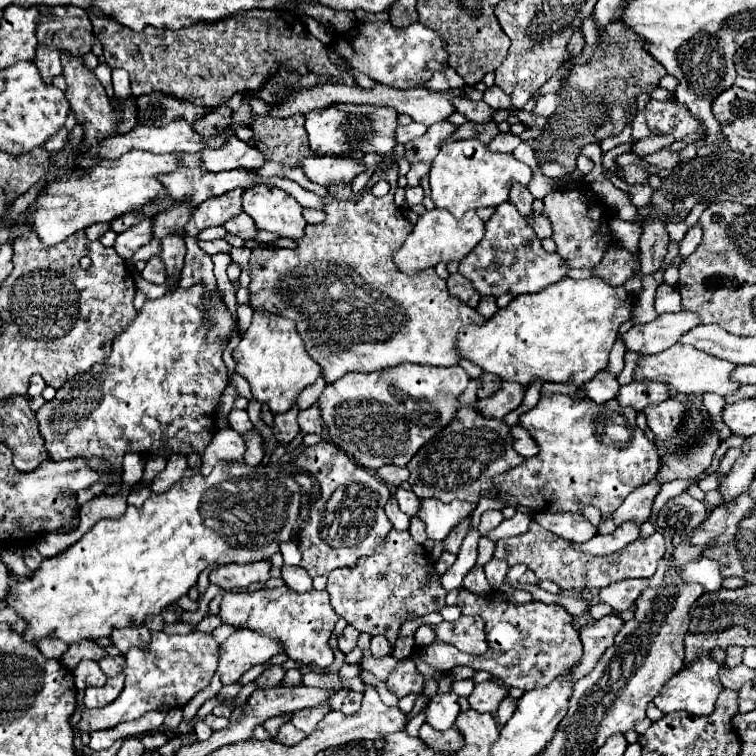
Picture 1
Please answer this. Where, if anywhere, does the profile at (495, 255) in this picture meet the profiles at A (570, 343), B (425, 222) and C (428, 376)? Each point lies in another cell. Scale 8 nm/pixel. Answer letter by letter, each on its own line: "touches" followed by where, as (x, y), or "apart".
A: touches (541, 289)
B: touches (476, 244)
C: apart

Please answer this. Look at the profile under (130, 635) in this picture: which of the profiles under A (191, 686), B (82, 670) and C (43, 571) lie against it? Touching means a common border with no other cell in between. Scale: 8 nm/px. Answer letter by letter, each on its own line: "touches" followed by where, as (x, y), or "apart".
A: touches (139, 646)
B: apart
C: touches (124, 627)

